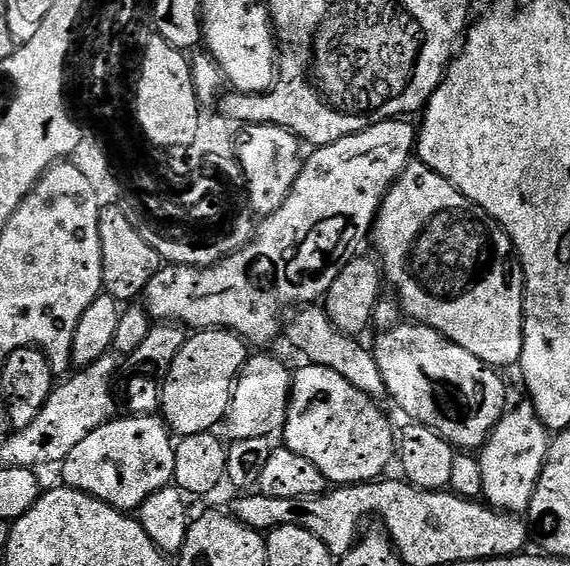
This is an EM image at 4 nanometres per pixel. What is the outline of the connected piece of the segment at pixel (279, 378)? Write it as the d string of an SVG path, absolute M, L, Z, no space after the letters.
M250 354L237 374L237 381L233 384L233 396L229 402L229 408L223 420L223 427L229 430L229 439L250 439L251 437L263 437L269 439L273 434L280 432L285 426L285 418L289 412L289 392L293 390L293 377L290 368L285 368L273 355Z

